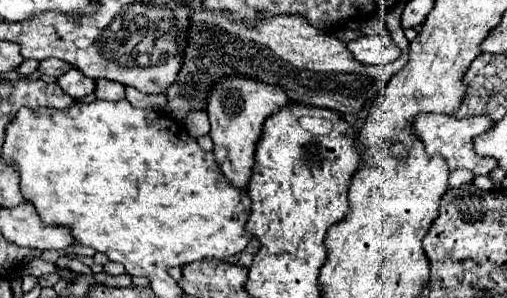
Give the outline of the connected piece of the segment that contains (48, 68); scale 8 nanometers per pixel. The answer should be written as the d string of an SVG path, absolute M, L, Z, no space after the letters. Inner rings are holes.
M49 58L49 60L41 60L37 70L41 74L47 74L47 76L59 76L59 74L65 74L71 68L73 66L69 62L63 62L63 60L57 60L57 58Z

